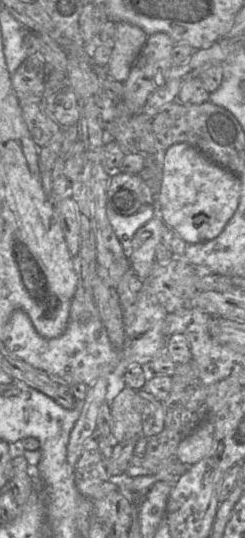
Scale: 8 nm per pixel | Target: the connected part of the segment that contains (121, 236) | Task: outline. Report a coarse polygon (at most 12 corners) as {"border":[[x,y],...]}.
{"border":[[154,207],[130,216],[106,213],[129,260],[137,230],[152,219]]}

